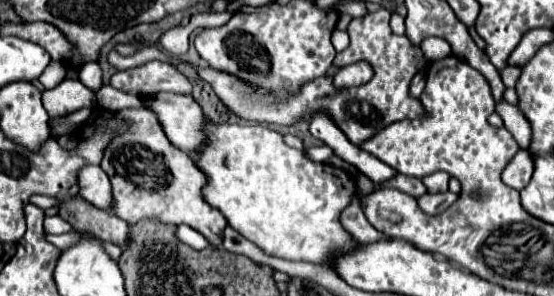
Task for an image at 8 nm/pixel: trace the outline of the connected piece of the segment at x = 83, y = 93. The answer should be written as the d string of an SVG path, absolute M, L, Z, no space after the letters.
M65 79L57 87L43 91L43 105L49 117L63 117L77 109L91 107L95 93L89 91L79 79Z

